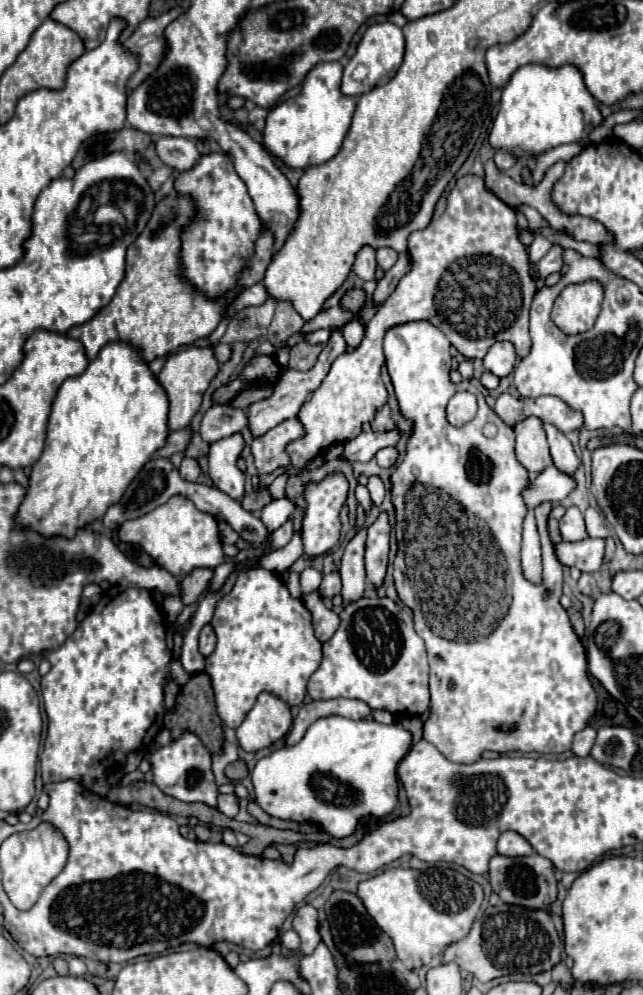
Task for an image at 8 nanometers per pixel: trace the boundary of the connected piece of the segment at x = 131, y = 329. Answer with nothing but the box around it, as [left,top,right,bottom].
[66,193,274,361]

